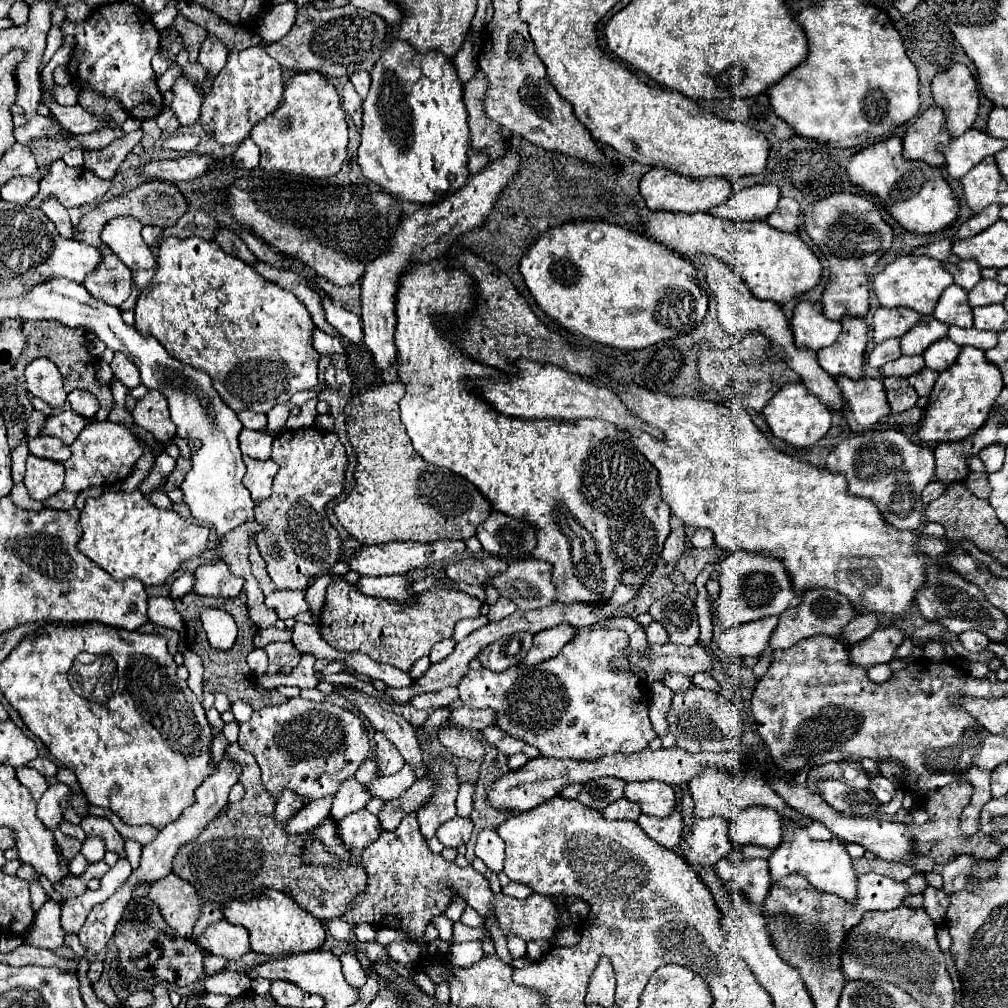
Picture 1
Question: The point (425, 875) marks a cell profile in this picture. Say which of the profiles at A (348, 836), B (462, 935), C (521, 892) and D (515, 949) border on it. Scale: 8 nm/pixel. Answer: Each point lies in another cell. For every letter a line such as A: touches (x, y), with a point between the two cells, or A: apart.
A: touches (367, 846)
B: touches (483, 934)
C: touches (516, 897)
D: touches (518, 937)

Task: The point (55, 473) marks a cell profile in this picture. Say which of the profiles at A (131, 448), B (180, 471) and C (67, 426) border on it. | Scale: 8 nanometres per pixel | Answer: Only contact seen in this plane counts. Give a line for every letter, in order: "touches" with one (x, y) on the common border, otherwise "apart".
A: touches (64, 475)
B: apart
C: apart

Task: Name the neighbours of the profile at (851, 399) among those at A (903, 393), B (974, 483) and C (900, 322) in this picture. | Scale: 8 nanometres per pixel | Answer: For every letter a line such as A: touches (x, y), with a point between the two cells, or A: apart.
A: touches (885, 396)
B: apart
C: apart

